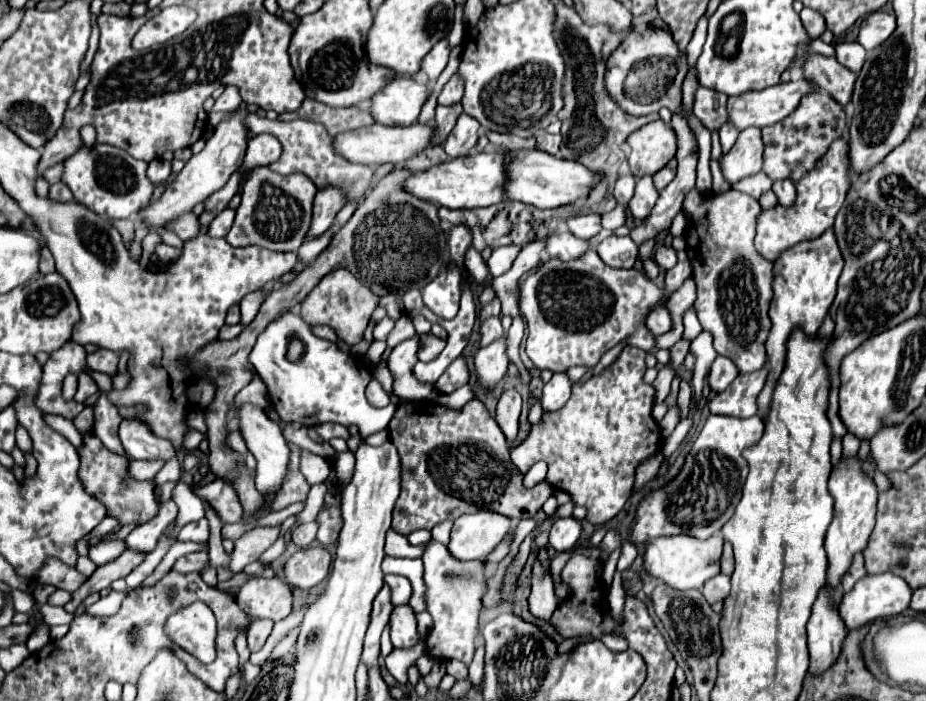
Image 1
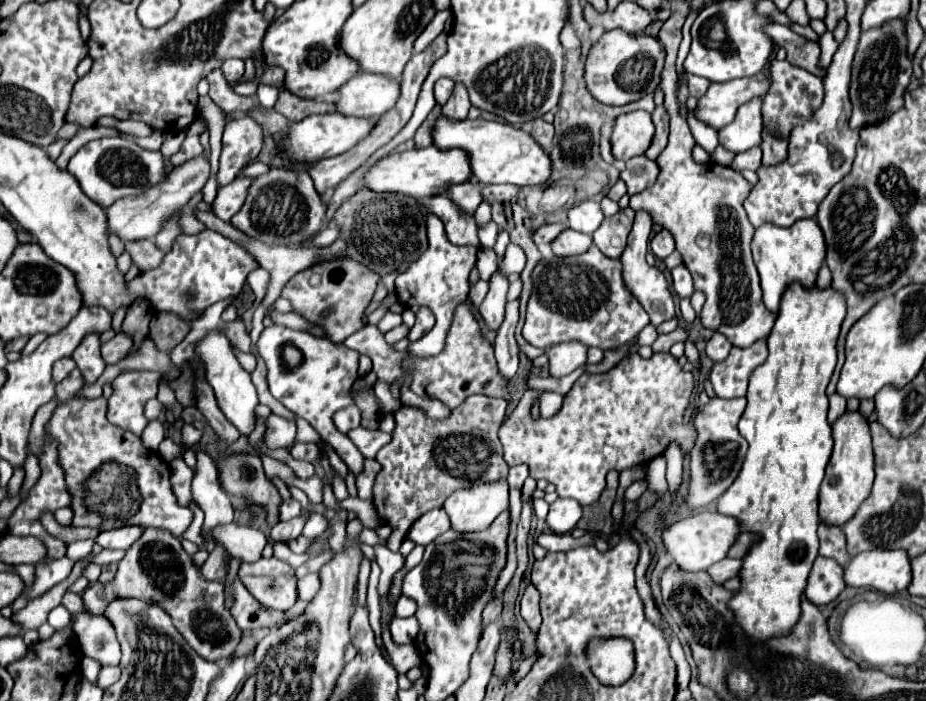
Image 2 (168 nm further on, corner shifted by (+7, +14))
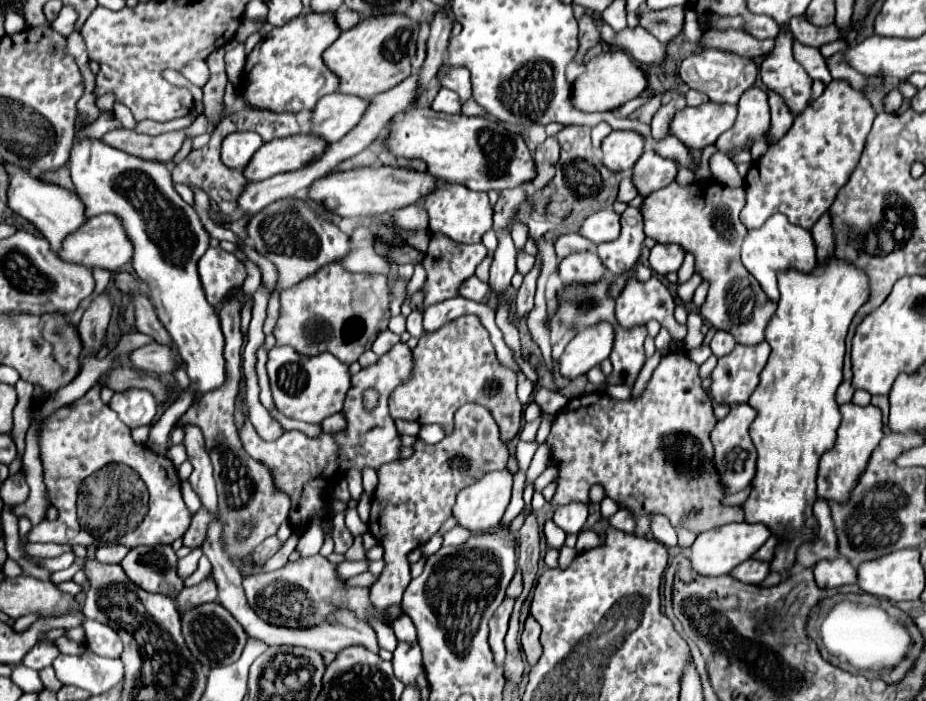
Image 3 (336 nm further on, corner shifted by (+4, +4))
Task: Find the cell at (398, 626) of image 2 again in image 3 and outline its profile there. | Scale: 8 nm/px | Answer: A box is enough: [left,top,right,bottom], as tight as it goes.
[392,642,424,684]

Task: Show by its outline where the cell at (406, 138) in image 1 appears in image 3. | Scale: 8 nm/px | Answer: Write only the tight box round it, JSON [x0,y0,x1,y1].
[244,134,328,180]

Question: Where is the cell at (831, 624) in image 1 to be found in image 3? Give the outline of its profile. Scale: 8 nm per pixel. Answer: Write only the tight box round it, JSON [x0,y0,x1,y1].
[814,556,856,590]

